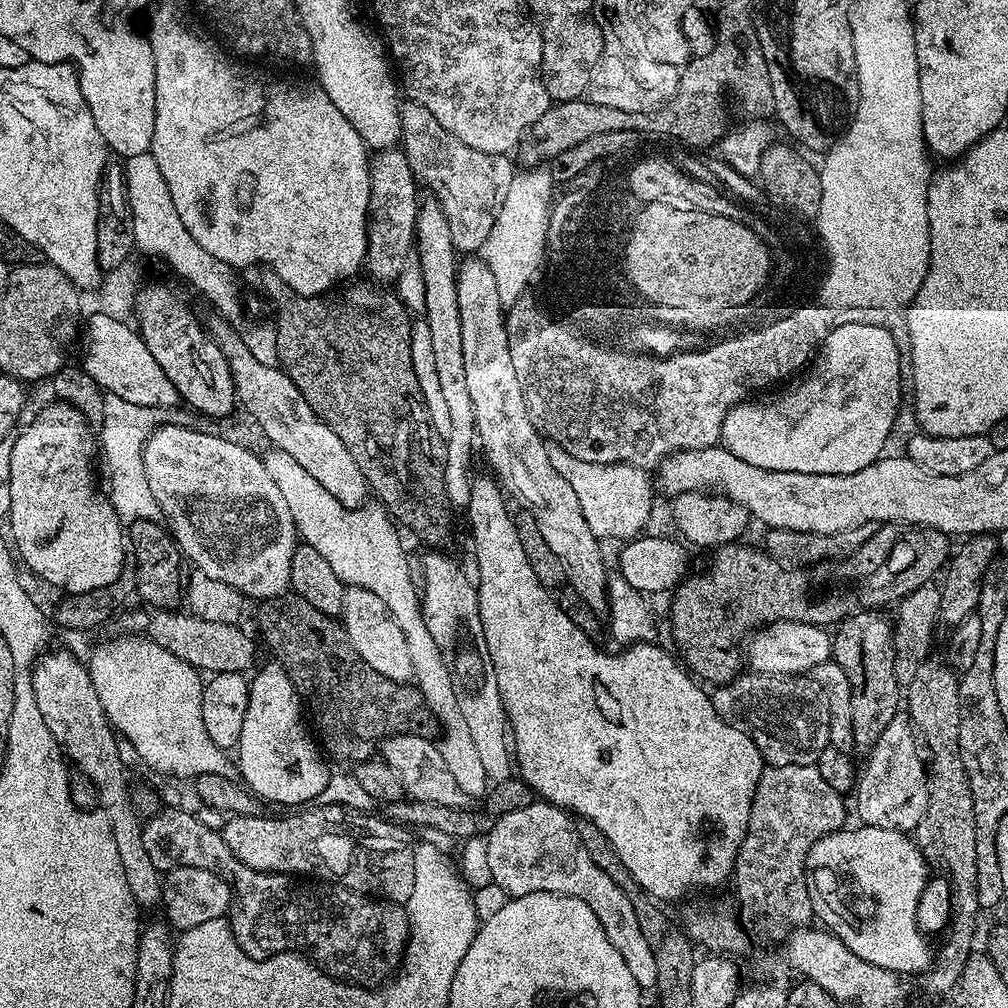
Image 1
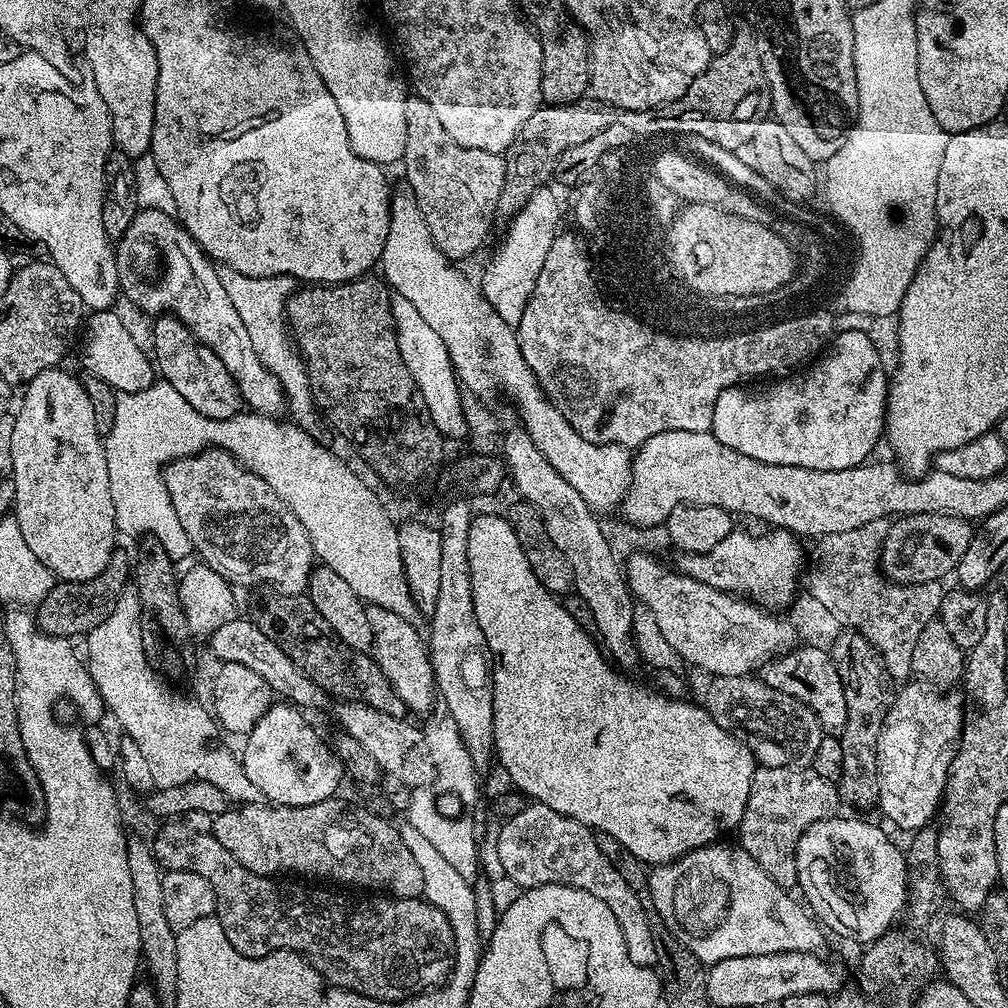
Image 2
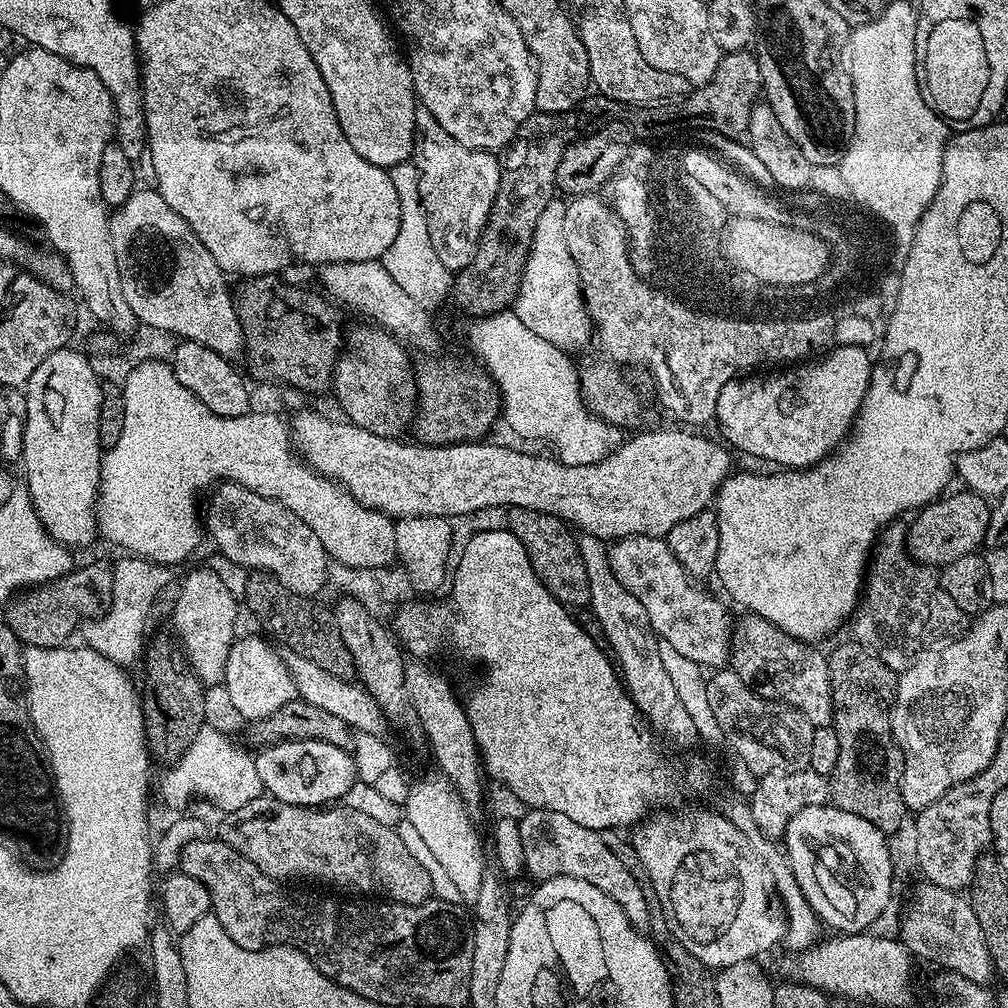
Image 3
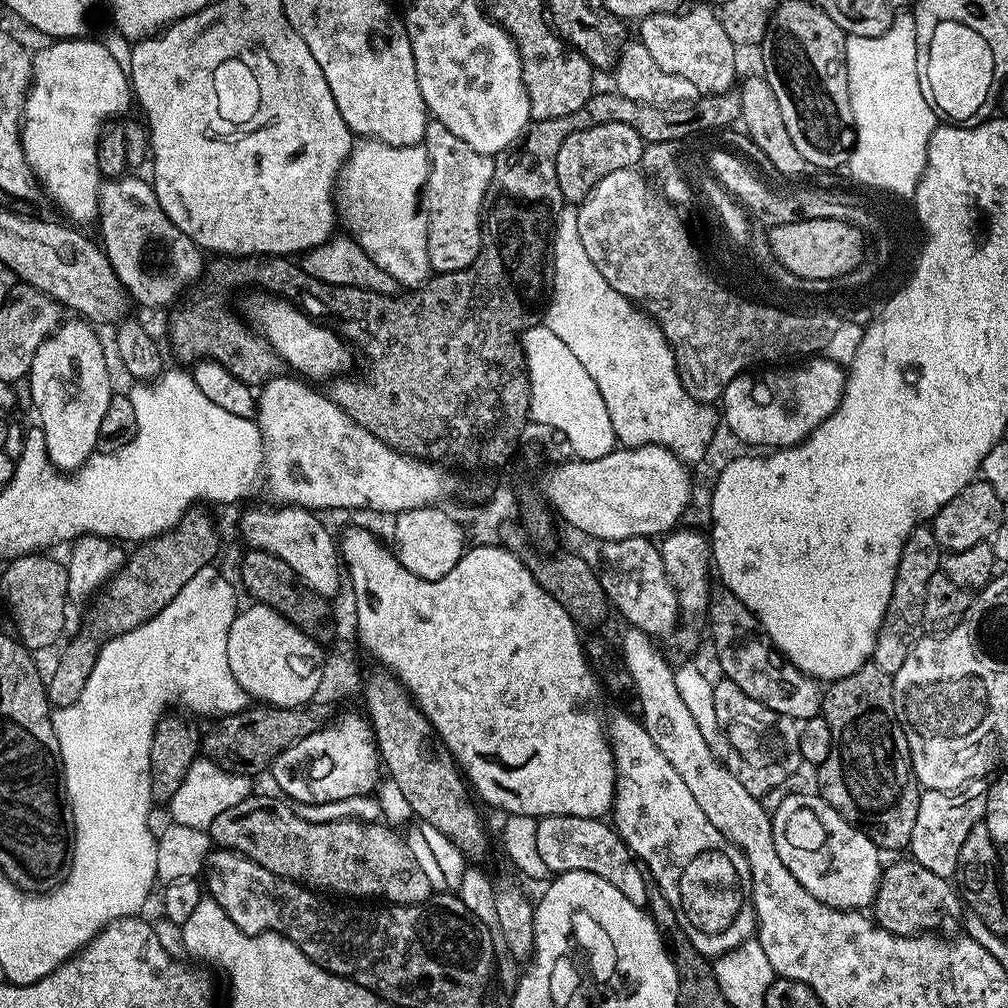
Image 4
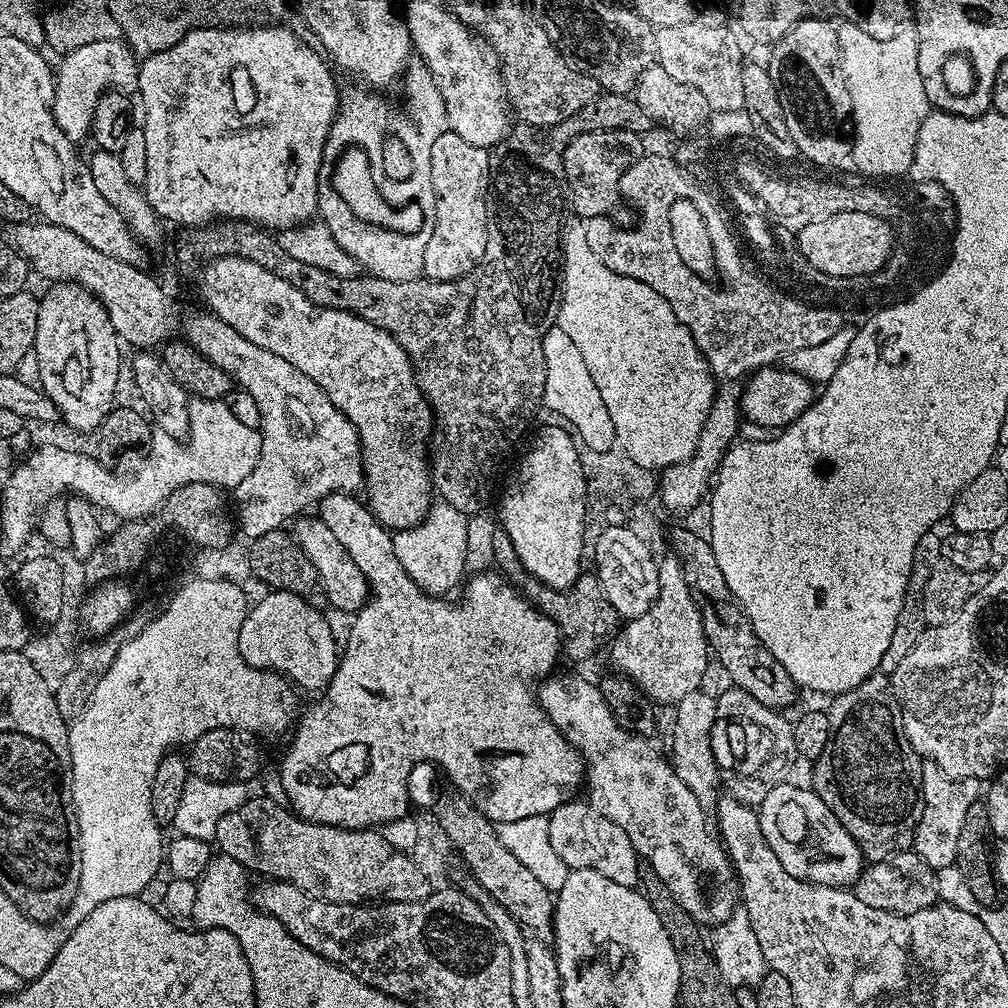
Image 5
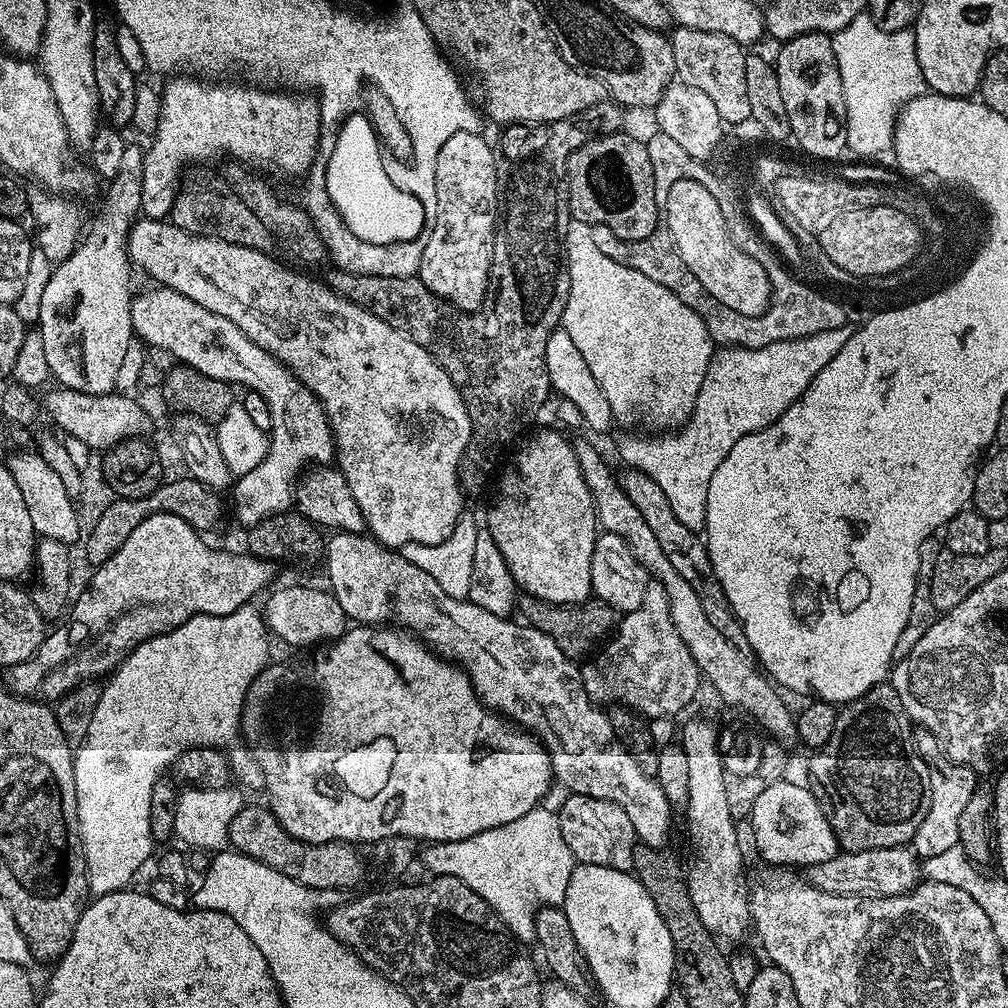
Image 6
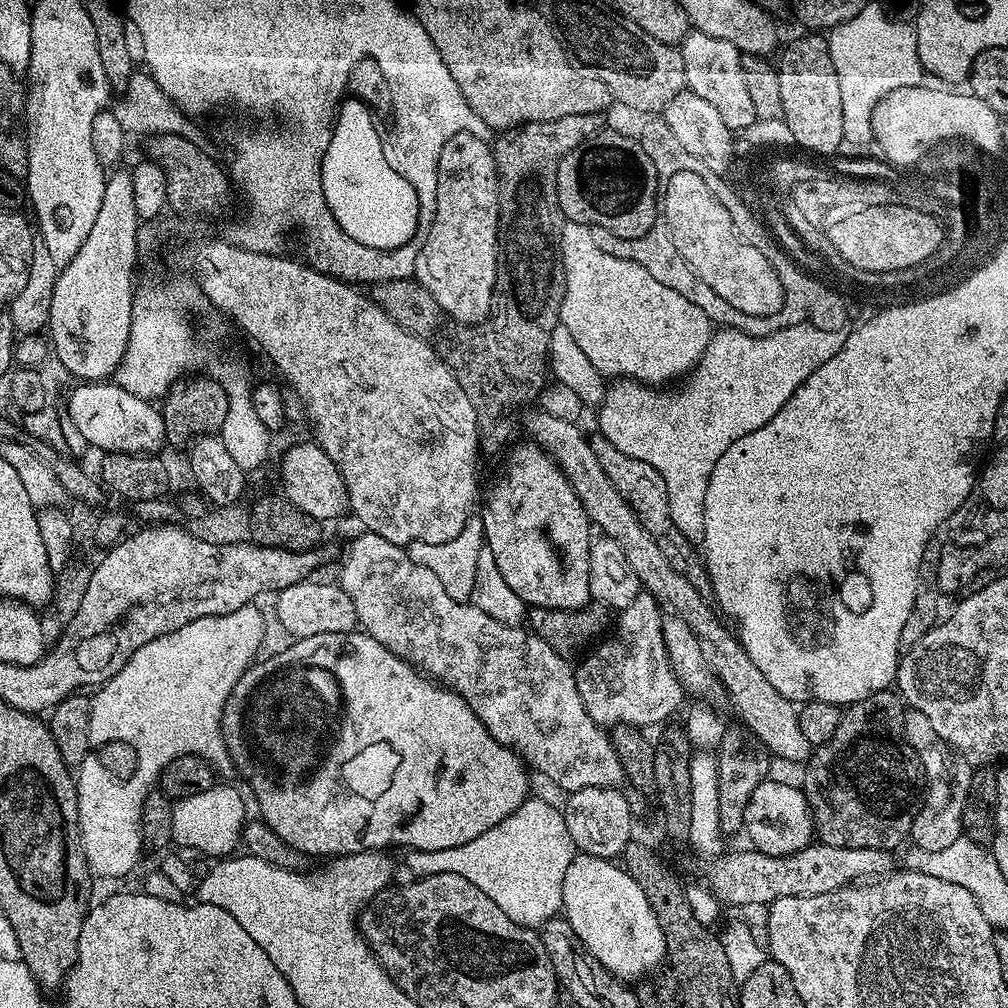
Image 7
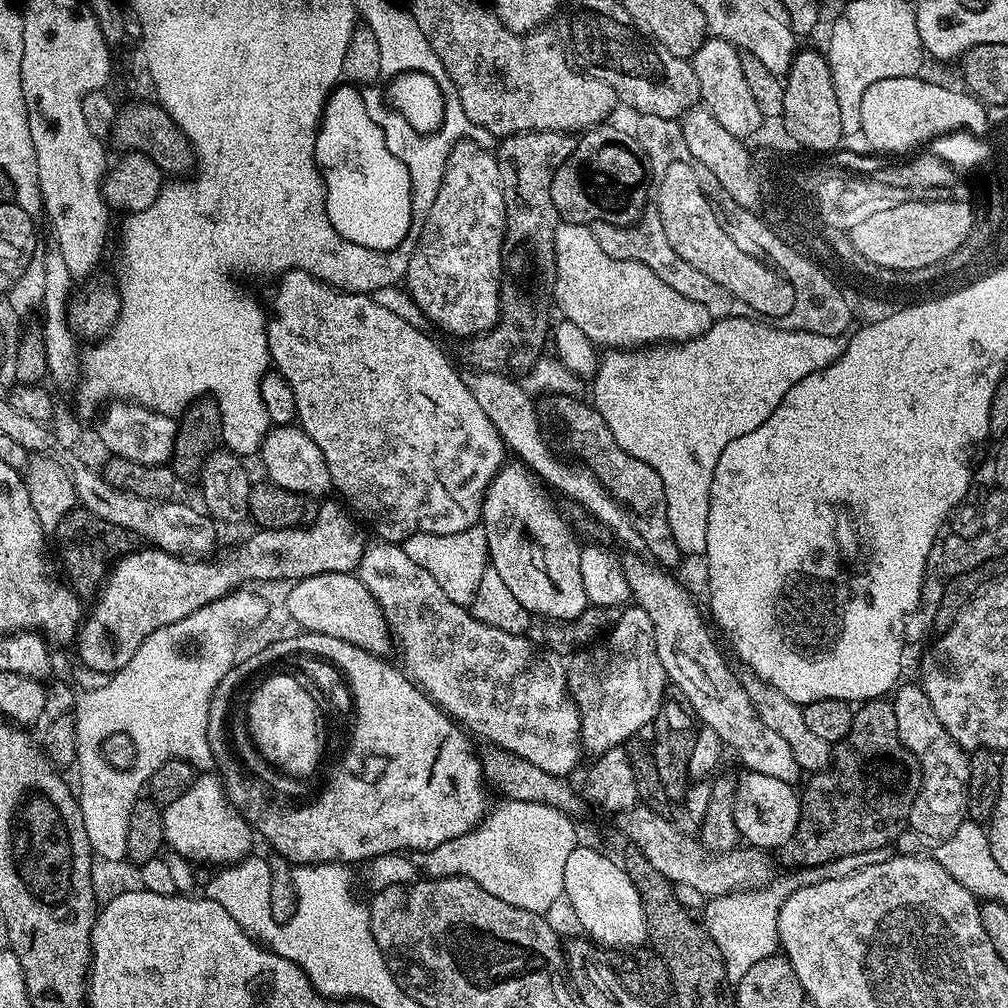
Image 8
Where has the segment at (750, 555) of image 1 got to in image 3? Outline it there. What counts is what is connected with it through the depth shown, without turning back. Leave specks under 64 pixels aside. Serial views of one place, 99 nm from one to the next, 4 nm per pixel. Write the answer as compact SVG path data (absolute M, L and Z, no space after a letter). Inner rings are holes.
M959 491L953 496L941 495L940 499L925 504L911 517L908 524L908 554L912 559L954 562L963 556L973 555L983 545L992 513L989 501L977 492Z

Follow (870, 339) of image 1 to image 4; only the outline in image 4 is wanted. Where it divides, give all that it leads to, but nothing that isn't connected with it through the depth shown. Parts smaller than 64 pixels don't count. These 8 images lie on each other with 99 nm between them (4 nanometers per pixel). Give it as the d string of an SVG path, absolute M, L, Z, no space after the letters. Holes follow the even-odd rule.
M823 354L797 364L797 368L768 366L757 376L752 370L741 372L724 387L722 420L742 443L765 444L768 450L789 448L801 444L834 414L844 393L845 369Z

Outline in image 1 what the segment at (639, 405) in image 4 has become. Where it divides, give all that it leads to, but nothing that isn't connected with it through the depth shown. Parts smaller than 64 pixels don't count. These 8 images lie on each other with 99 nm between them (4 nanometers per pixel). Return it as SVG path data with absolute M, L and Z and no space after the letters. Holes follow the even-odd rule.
M540 166L520 171L513 175L510 190L506 193L506 202L502 202L494 230L490 230L490 238L486 238L482 249L482 259L490 266L490 274L494 274L498 298L505 306L517 303L527 293L524 291L527 290L536 267L543 262L544 254L546 256L548 220L551 218L554 201L551 171Z

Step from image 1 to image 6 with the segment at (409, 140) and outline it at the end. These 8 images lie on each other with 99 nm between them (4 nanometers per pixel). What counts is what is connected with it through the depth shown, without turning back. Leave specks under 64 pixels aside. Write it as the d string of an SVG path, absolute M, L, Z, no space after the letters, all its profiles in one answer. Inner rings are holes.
M455 132L442 145L442 150L438 150L438 162L434 166L434 190L438 202L436 225L430 234L430 242L426 242L426 250L422 250L418 273L418 278L430 291L462 312L480 312L485 307L490 292L492 247L498 223L497 153L482 137L480 132Z

